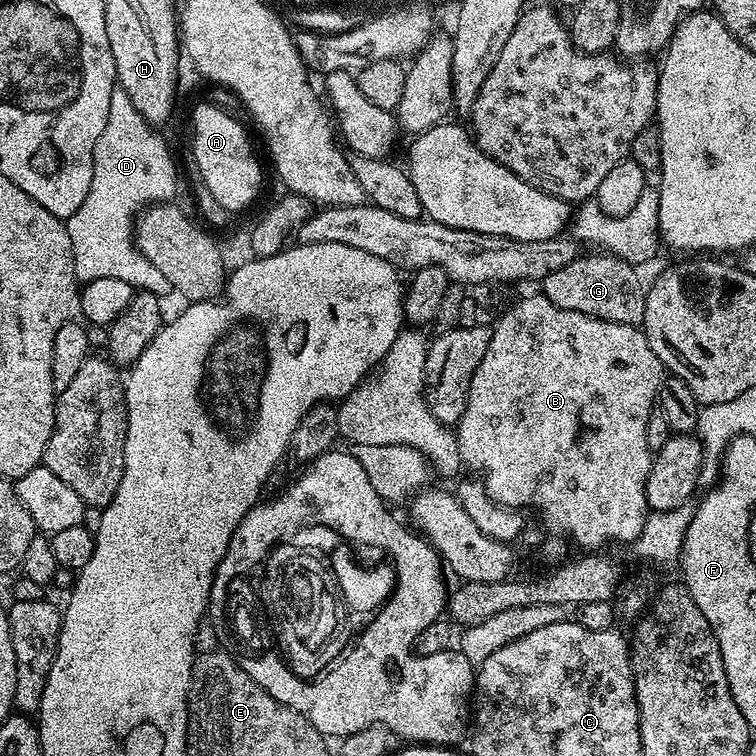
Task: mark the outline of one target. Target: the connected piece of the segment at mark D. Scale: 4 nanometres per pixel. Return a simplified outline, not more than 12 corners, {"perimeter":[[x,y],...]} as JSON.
{"perimeter":[[125,92],[66,221],[77,281],[169,291],[140,253],[138,213],[178,179]]}

